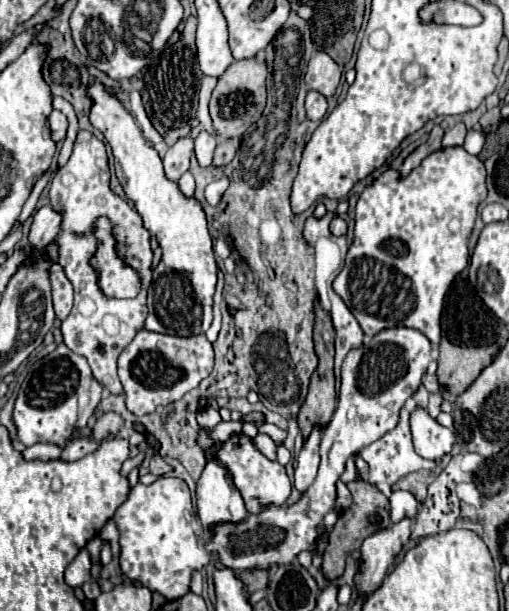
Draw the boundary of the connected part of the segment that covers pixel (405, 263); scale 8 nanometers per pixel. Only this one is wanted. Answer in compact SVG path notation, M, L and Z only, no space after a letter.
M462 146L432 152L408 176L388 168L366 186L356 204L356 230L346 254L348 264L344 264L342 272L334 280L336 294L346 302L366 336L372 338L380 330L392 326L408 326L420 330L430 342L440 342L444 294L452 280L468 266L468 236L474 228L478 204L486 198L486 192L484 164Z

